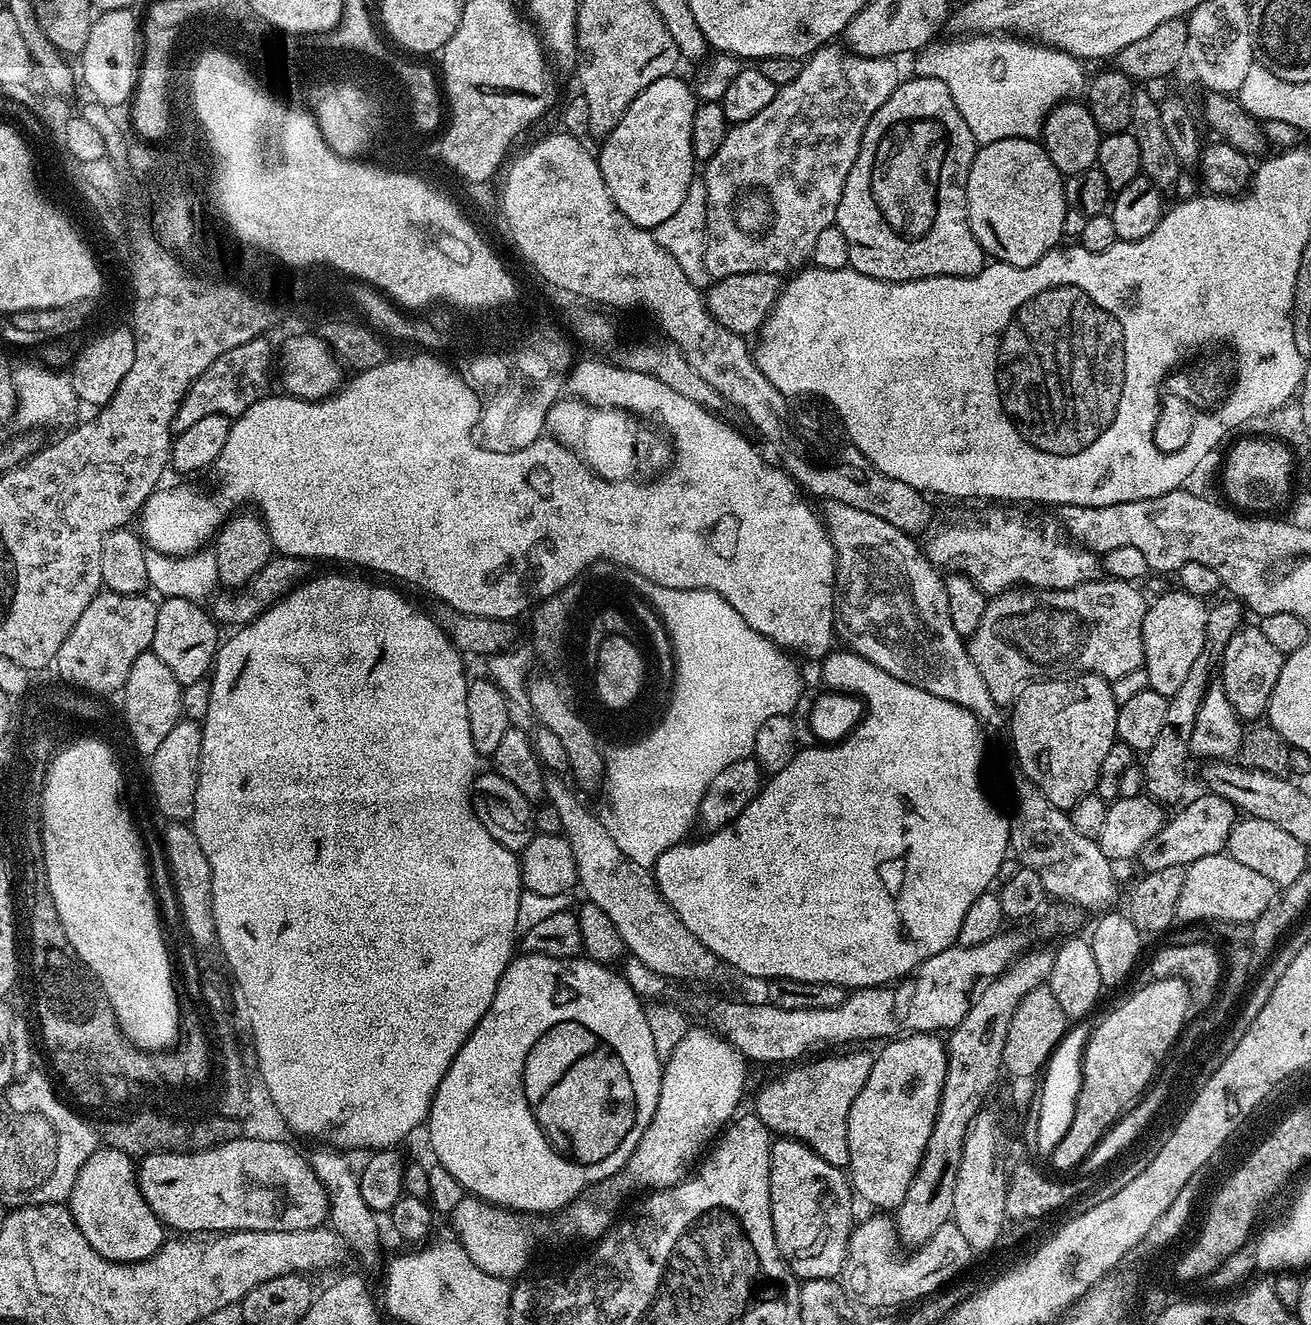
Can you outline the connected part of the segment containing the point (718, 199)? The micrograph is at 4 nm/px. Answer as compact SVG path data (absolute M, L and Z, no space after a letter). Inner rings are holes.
M836 46L818 48L807 57L808 65L785 88L777 87L774 102L766 110L746 122L731 125L722 146L718 146L718 154L707 160L708 169L702 173L702 179L708 195L705 268L709 277L722 280L734 274L785 274L803 269L811 261L819 232L835 224L836 207L850 166L858 158L862 134L878 106L896 89L898 75L895 59L866 58L832 47Z

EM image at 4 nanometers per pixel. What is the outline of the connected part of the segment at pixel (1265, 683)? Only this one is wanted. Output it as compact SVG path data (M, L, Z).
M1242 626L1230 638L1218 668L1218 676L1224 679L1222 687L1226 698L1230 698L1230 706L1234 706L1241 721L1256 722L1267 713L1285 659L1272 643L1266 642L1266 634L1262 634L1259 627Z

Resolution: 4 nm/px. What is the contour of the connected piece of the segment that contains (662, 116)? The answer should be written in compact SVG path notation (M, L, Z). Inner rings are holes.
M673 74L646 86L613 132L603 137L598 154L601 176L618 210L635 226L649 230L678 210L694 179L692 123L698 101L689 81L678 77Z

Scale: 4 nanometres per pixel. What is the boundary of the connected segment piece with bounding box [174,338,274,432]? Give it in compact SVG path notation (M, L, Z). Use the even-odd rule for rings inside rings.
M257 338L250 342L242 342L242 346L234 346L234 350L226 350L186 390L182 402L176 411L176 432L187 430L194 422L207 418L210 414L235 418L245 408L254 406L269 395L268 383L274 380L274 348L267 344L267 339Z

